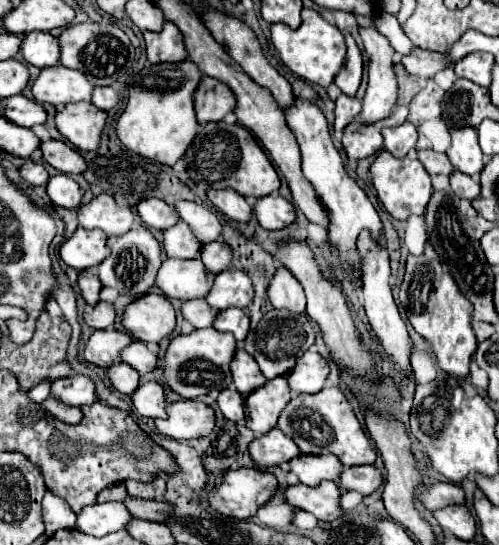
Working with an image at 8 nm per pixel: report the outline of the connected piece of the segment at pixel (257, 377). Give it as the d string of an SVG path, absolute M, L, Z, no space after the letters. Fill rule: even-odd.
M246 350L236 352L236 356L232 360L232 376L234 376L236 390L244 398L266 382L264 374L260 374L260 368L256 366L256 360Z

